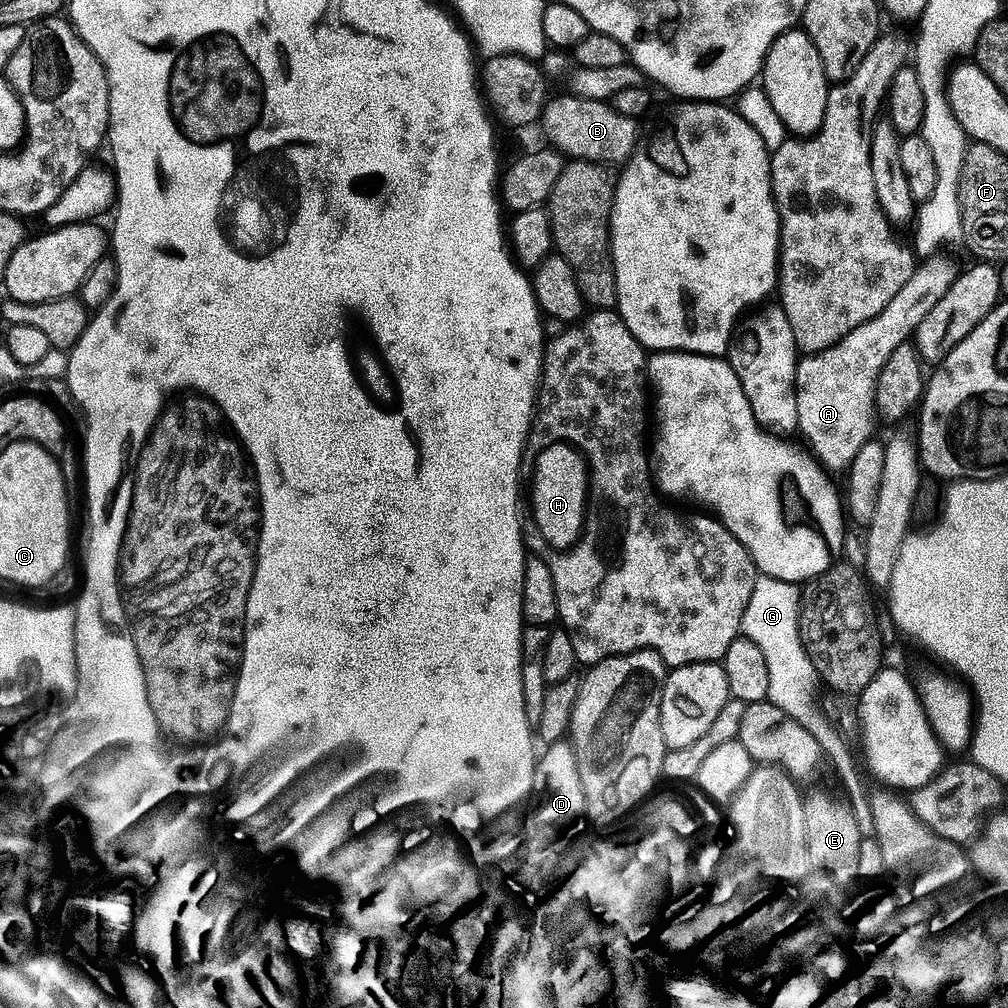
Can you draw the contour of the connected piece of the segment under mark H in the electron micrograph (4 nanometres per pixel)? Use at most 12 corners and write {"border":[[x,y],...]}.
{"border":[[570,444],[540,451],[534,522],[568,551],[587,520],[587,460]]}

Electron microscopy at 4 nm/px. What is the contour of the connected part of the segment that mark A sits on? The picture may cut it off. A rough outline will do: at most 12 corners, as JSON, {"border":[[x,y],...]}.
{"border":[[917,267],[878,318],[805,355],[799,435],[847,473],[877,435],[877,384],[956,272]]}

